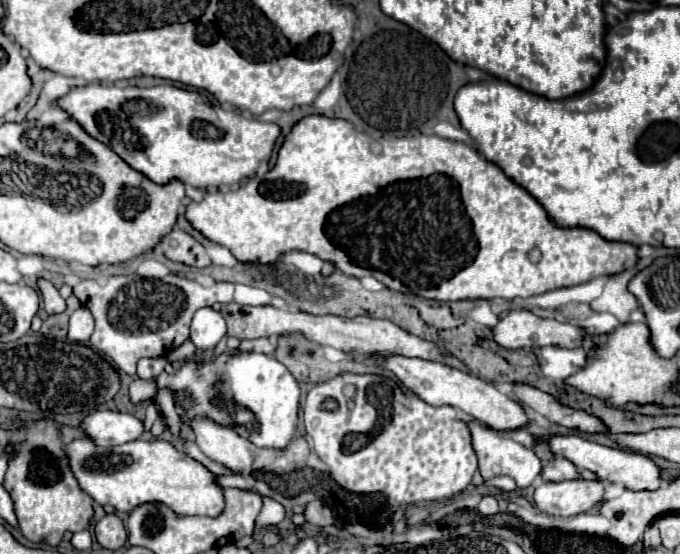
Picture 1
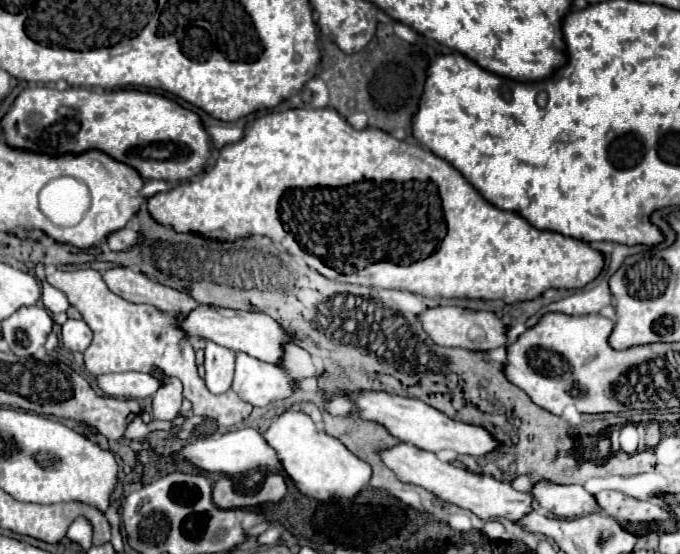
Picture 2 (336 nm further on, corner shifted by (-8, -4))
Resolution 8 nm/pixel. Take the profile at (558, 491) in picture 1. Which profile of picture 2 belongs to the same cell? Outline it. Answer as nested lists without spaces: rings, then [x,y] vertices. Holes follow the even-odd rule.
[[[400,444],[394,448],[382,450],[382,460],[390,470],[396,472],[396,476],[400,480],[422,486],[422,488],[434,492],[438,498],[474,512],[482,520],[496,520],[496,518],[522,520],[528,512],[534,510],[532,496],[528,492],[518,492],[510,482],[496,480],[492,476],[472,474],[462,468],[454,468],[452,464],[438,460],[436,454],[408,446],[408,444]]]

